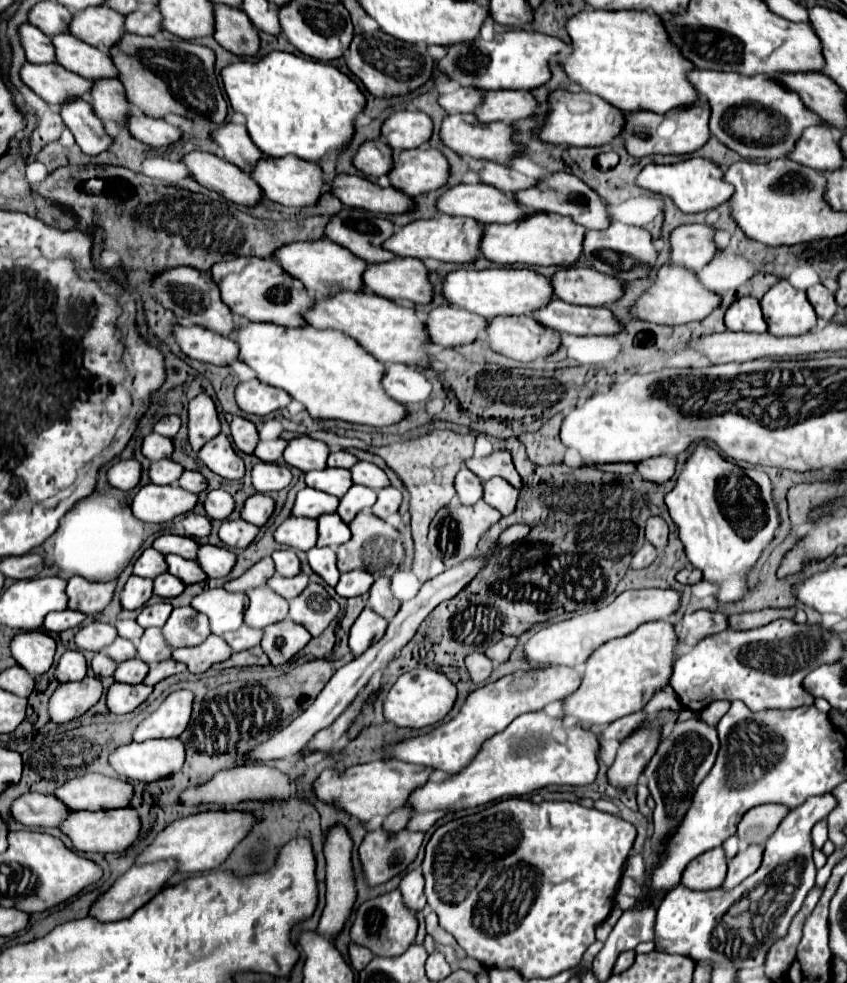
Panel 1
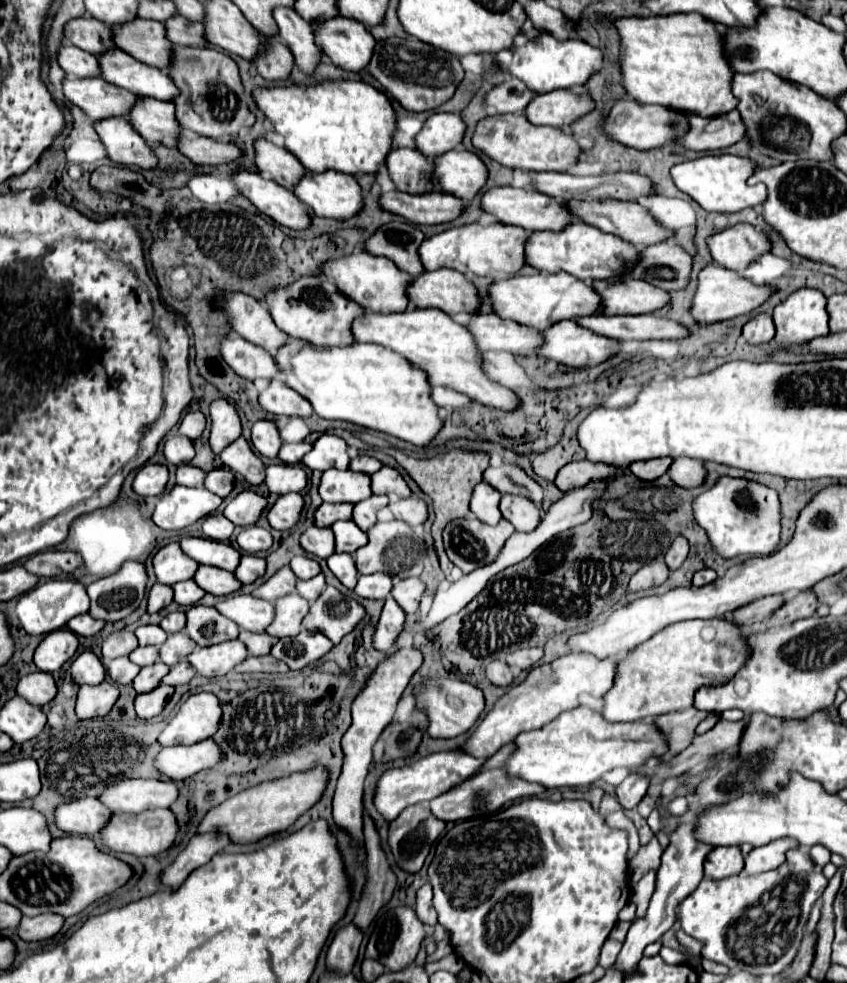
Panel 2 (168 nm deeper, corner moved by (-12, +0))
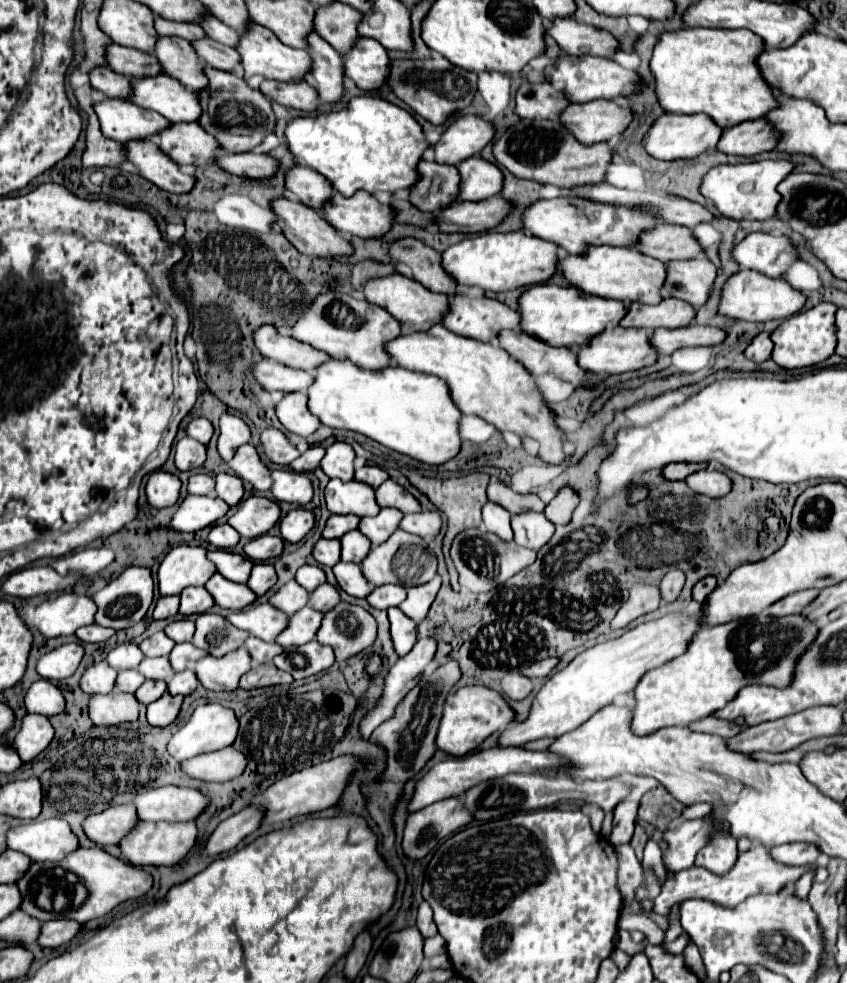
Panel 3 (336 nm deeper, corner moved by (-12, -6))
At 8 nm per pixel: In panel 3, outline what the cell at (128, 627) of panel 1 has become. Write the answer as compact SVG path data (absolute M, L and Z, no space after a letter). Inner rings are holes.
M157 632L157 634L149 636L149 638L145 638L139 648L143 650L145 656L155 658L155 656L169 656L173 646L175 646L175 642L171 638L167 638L165 632Z

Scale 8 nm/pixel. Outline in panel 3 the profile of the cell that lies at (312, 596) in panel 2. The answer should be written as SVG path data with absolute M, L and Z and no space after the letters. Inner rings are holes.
M321 584L317 586L311 594L309 594L309 604L319 610L319 612L329 612L331 608L335 608L335 604L339 604L341 598L339 598L339 592L335 586L331 584Z

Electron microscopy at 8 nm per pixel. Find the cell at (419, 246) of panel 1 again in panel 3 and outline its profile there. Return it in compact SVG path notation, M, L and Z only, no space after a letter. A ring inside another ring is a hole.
M489 232L475 238L465 238L443 252L443 268L457 280L459 286L479 286L491 292L507 292L523 286L547 282L557 272L557 244L529 238L525 232Z

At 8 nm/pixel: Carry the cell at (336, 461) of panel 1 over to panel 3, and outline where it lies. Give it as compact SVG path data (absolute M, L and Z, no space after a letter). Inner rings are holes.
M363 466L363 468L355 470L355 480L357 482L365 482L371 488L379 488L387 478L389 478L387 472L377 468L377 466Z

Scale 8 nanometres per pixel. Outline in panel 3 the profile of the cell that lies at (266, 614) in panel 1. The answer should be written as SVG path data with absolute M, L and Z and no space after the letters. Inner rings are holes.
M305 606L291 616L289 626L277 636L275 642L279 642L283 648L303 646L315 638L321 626L321 620L323 620L323 612L317 612L315 608Z

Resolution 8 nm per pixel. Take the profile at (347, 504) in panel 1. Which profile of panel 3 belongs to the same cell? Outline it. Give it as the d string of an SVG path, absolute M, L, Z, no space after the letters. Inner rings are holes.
M381 508L381 512L373 518L363 518L359 524L359 530L371 540L373 546L383 544L397 528L403 518L403 512L397 508Z

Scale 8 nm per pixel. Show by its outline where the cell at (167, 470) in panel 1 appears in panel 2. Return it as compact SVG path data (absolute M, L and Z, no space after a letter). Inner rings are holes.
M183 464L177 468L177 484L183 484L183 486L203 486L203 478L205 478L205 472L201 468L195 468L191 464Z

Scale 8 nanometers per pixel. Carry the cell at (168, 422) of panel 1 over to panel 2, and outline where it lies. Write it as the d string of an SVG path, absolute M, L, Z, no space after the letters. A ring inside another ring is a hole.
M187 412L185 418L181 420L177 432L179 432L181 436L187 436L187 438L195 440L195 438L201 436L203 428L205 428L205 416L203 416L201 412Z

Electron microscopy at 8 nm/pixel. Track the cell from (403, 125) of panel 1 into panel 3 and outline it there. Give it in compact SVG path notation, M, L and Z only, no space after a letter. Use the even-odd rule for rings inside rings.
M459 116L449 124L441 140L433 146L439 164L459 164L479 154L495 136L493 122L479 116Z

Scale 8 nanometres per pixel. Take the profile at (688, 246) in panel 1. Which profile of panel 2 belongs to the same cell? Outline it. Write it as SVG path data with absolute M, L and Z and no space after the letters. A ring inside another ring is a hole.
M735 224L707 238L707 248L715 264L727 270L741 270L761 254L767 254L769 238L751 224Z

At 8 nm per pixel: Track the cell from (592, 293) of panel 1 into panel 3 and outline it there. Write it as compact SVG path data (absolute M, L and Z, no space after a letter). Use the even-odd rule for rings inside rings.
M665 298L655 306L633 302L627 304L627 310L627 316L621 320L623 328L685 328L695 320L695 308L677 298Z

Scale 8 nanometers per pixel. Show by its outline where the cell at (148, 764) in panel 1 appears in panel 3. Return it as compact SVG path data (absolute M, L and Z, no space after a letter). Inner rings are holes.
M233 746L215 750L211 754L195 756L181 764L183 772L191 778L207 780L207 782L227 782L243 774L243 768L247 766L247 758L235 750Z

